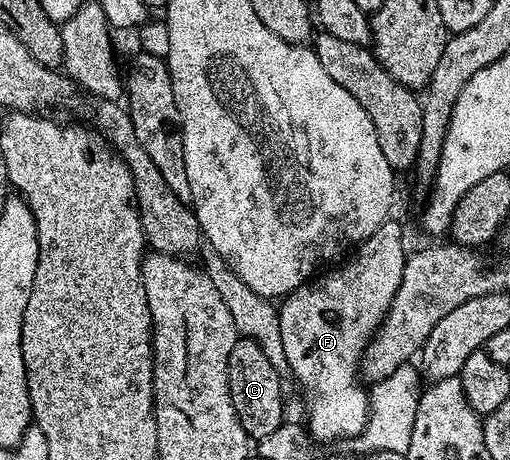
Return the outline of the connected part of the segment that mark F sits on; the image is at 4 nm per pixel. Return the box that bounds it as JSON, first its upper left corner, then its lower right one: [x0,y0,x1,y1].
[279,218,408,443]

